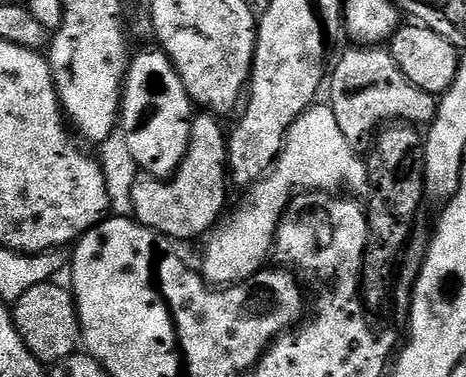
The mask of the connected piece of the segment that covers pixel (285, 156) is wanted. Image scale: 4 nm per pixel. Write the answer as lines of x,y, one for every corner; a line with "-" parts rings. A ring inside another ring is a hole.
324,102
310,106
290,126
289,132
286,133
285,140
282,142
282,150
269,174
247,189
245,204
233,212
232,218
223,219
210,232
202,256
202,266
200,265
203,279
209,285
222,288
227,285
243,283
247,278
258,273
267,263
265,262
266,258
269,259
273,251
274,236
278,230
279,221
289,209
290,201
295,192
346,193
350,196
367,195
370,191
367,168
365,161
360,156
358,158
357,154
355,147
340,132
340,124
337,123
335,113
332,112
330,106

